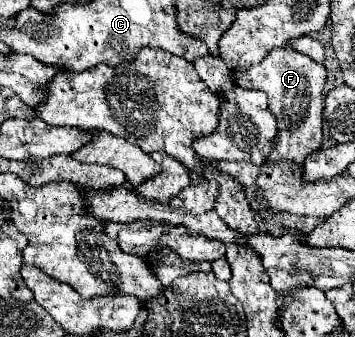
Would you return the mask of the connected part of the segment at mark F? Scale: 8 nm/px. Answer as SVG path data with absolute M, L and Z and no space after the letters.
M274 49L260 61L258 65L250 65L248 69L234 71L234 83L242 89L260 89L268 95L268 107L278 119L278 135L274 139L272 153L268 163L276 161L294 161L304 163L304 159L322 147L322 109L324 109L324 83L326 83L326 69L324 65L312 61L308 55L298 53L296 49Z

